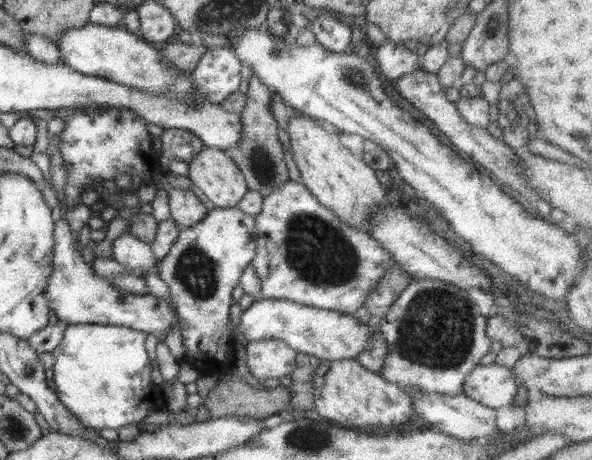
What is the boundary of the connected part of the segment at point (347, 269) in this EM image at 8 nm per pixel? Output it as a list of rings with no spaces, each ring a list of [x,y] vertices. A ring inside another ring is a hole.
[[[289,180],[273,190],[264,198],[262,210],[254,218],[258,244],[250,265],[260,279],[265,299],[289,300],[307,307],[352,314],[364,305],[379,280],[395,264],[390,252],[369,232],[343,223],[330,209],[321,205],[300,180]]]

